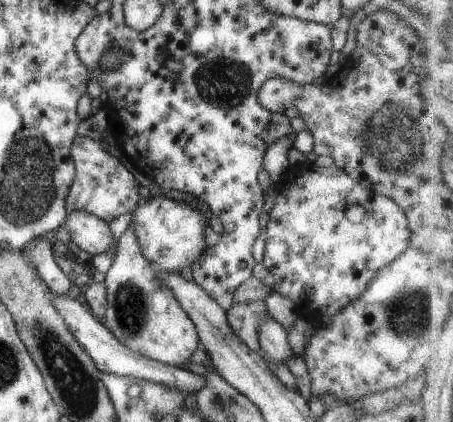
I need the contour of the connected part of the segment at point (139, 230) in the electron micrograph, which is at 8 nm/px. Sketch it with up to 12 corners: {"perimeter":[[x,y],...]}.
{"perimeter":[[161,195],[130,225],[142,254],[181,274],[207,248],[205,214]]}

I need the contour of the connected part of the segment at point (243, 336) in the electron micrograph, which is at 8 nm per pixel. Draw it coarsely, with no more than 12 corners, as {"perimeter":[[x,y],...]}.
{"perimeter":[[263,300],[234,303],[227,310],[234,334],[260,353],[258,328],[268,317]]}

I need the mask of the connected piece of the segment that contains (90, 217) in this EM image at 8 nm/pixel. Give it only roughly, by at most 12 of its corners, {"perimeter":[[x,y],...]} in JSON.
{"perimeter":[[88,211],[67,212],[71,241],[92,257],[117,251],[109,224]]}

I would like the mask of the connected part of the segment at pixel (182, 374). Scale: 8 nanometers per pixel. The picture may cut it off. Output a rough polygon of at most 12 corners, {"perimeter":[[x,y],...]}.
{"perimeter":[[74,296],[51,301],[104,373],[197,393],[205,378],[130,350]]}

